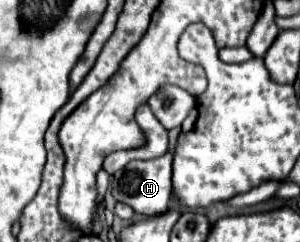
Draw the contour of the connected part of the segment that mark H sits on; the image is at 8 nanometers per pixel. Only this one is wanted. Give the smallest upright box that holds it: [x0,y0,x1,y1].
[112,152,174,216]

